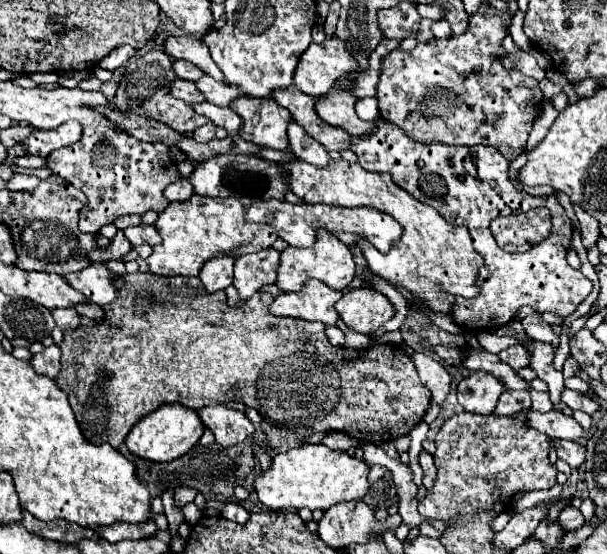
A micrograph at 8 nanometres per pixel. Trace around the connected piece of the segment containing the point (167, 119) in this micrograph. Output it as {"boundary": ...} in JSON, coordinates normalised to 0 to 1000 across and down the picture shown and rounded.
{"boundary":[[[250,87],[250,90],[237,94],[234,101],[214,108],[214,116],[208,119],[208,130],[194,152],[194,162],[191,162],[185,188],[198,199],[221,202],[227,209],[241,209],[241,213],[270,220],[293,238],[320,238],[326,227],[339,224],[343,217],[339,217],[339,209],[323,206],[316,191],[310,191],[306,184],[300,184],[280,170],[280,152],[290,141],[293,137],[287,130],[287,105],[277,101],[270,90]]]}

